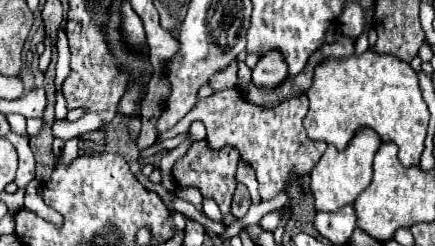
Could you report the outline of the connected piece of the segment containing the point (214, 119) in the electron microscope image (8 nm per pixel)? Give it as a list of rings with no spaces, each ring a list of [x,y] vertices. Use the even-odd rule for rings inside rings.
[[[237,87],[213,93],[207,99],[201,99],[187,117],[183,117],[175,127],[159,136],[157,143],[187,133],[189,125],[201,119],[207,127],[207,141],[215,149],[231,145],[241,153],[241,159],[255,169],[259,181],[259,193],[263,201],[275,199],[279,193],[287,193],[289,201],[301,203],[305,197],[301,179],[311,173],[313,165],[321,159],[327,149],[323,141],[311,141],[303,129],[303,117],[308,112],[309,101],[306,94],[285,99],[275,107],[261,107],[243,97]]]

